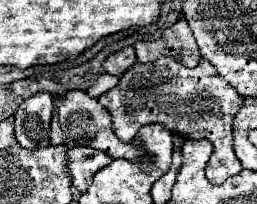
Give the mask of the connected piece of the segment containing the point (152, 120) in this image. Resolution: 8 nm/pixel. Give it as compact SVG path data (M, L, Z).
M163 56L151 64L133 64L119 84L97 98L113 116L113 130L121 140L129 142L147 124L163 124L179 138L207 138L215 146L207 166L211 184L221 184L241 172L241 162L233 152L231 120L241 106L237 90L217 76L215 68L187 68L177 58Z

